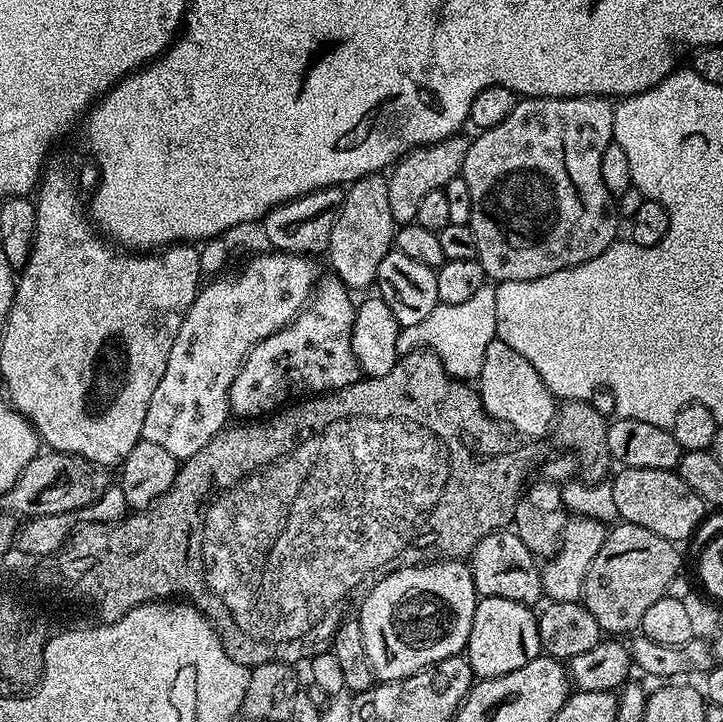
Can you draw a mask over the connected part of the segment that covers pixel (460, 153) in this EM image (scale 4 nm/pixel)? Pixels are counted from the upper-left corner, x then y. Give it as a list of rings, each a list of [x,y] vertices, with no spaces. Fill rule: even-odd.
[[[457,134],[437,144],[427,144],[424,148],[407,152],[392,165],[387,173],[388,193],[390,194],[390,214],[394,214],[397,225],[413,223],[422,198],[426,198],[426,194],[430,194],[430,190],[435,188],[443,190],[455,176],[463,173],[469,143],[469,137]]]

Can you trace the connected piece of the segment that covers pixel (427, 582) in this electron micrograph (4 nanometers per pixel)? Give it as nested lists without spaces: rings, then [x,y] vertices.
[[[463,559],[400,568],[381,576],[363,597],[364,605],[358,613],[362,642],[366,642],[366,658],[370,658],[373,677],[380,682],[405,680],[423,668],[442,662],[442,658],[461,655],[468,647],[477,599],[471,567]]]

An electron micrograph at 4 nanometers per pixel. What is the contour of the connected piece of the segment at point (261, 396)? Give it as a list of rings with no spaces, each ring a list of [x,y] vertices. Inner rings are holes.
[[[327,274],[321,275],[318,283],[313,291],[310,303],[305,307],[304,311],[300,313],[296,319],[288,323],[283,330],[270,334],[270,338],[260,340],[250,351],[248,357],[242,362],[242,366],[238,370],[238,374],[234,378],[234,382],[230,386],[230,394],[228,395],[228,407],[231,415],[236,418],[264,418],[269,414],[275,413],[281,406],[289,403],[288,396],[292,396],[295,392],[304,392],[300,394],[327,394],[329,392],[337,392],[340,388],[350,386],[356,380],[361,379],[362,373],[360,371],[360,364],[354,358],[354,350],[352,349],[352,323],[356,317],[356,304],[352,300],[353,293],[340,281],[336,275]]]

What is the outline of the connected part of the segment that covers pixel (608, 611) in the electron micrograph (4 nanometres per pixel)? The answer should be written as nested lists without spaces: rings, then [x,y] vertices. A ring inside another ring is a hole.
[[[620,522],[617,525],[613,532],[611,529],[605,535],[602,550],[594,554],[594,562],[590,562],[590,570],[586,570],[582,603],[586,606],[586,610],[590,610],[590,614],[594,614],[601,633],[624,634],[620,632],[628,632],[627,634],[632,634],[639,629],[642,614],[646,614],[646,610],[650,610],[650,606],[654,606],[658,598],[666,596],[670,582],[675,576],[681,575],[680,552],[673,541],[654,534],[654,530],[646,530],[641,524]]]

